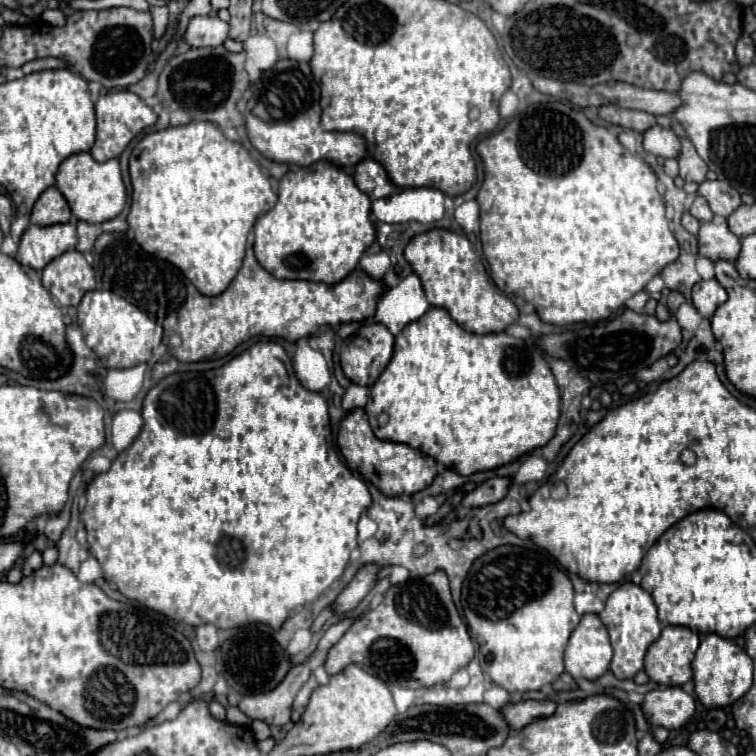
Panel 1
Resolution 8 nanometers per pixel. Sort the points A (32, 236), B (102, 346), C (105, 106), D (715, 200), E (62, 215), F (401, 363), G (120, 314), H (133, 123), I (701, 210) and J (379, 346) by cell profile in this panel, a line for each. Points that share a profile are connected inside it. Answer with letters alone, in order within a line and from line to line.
A
B G
C H
D
E
F
I
J

